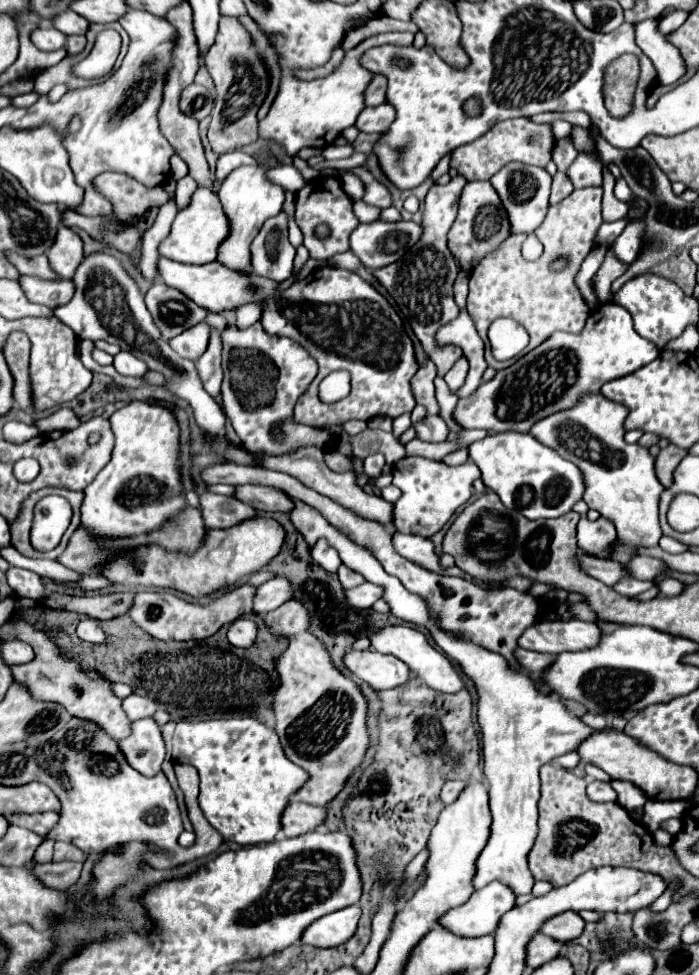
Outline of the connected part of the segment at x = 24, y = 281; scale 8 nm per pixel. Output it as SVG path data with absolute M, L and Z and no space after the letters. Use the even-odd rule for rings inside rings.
M22 276L20 286L30 302L44 304L48 308L58 308L66 304L74 294L74 284L70 280L48 282L48 280L32 278L32 276Z

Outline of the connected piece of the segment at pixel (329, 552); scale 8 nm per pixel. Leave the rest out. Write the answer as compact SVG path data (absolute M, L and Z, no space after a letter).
M320 538L318 544L314 544L314 548L312 548L310 552L312 552L312 558L314 558L324 570L328 570L328 572L332 572L332 574L334 574L334 572L338 570L338 566L342 564L338 552L336 552L324 538Z

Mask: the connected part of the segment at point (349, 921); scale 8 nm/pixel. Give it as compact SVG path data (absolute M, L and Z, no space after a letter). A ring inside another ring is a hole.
M358 904L342 908L334 914L328 914L324 918L316 920L312 924L312 928L306 928L302 942L316 946L316 948L340 946L354 936L360 916L362 916L362 910Z

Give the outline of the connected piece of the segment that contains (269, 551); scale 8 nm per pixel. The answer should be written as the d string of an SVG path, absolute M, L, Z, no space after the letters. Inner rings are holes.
M258 516L226 530L208 530L202 548L192 556L166 552L160 546L144 546L128 554L122 554L120 558L116 558L116 562L108 564L108 568L102 574L110 578L116 586L170 588L184 592L192 598L204 598L264 568L280 552L284 536L284 528L274 518Z

